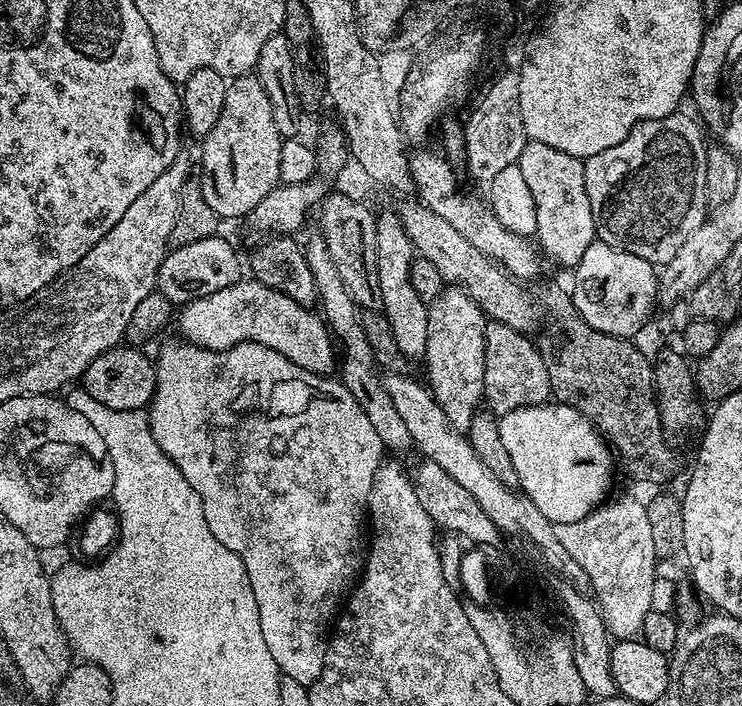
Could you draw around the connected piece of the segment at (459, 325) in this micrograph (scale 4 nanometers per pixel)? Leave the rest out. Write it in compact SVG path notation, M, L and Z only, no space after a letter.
M451 286L445 287L437 300L428 304L428 333L426 334L426 350L423 363L428 363L426 383L432 390L432 397L442 406L442 414L448 421L461 430L470 426L470 418L481 407L484 398L482 374L484 373L484 311L478 307L465 292Z

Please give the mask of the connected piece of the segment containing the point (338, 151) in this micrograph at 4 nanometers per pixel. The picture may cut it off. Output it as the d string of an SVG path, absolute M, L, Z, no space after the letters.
M339 127L328 128L320 136L320 144L315 145L316 149L316 175L311 176L306 182L297 184L280 184L258 206L254 206L250 223L260 234L296 234L296 231L304 224L304 215L308 208L315 209L320 201L333 191L336 175L344 168L344 159L349 159L348 145L344 139L344 133Z

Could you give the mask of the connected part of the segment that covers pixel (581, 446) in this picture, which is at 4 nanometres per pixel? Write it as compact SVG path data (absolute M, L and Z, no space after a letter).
M549 402L510 410L499 417L499 422L502 442L518 474L519 491L528 496L530 502L534 502L534 506L538 506L538 510L542 510L542 514L546 514L546 518L553 524L565 524L582 518L605 503L609 495L608 487L612 484L614 452L608 441L592 425L592 421L581 412L559 402Z

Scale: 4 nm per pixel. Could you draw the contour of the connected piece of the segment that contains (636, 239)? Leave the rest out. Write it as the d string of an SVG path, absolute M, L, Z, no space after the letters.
M680 115L644 120L633 126L618 146L610 146L610 150L602 150L602 154L584 160L586 198L590 198L590 210L594 214L596 240L638 254L638 258L646 258L646 262L654 266L670 262L670 258L678 254L682 242L686 242L706 219L706 136L695 119Z

